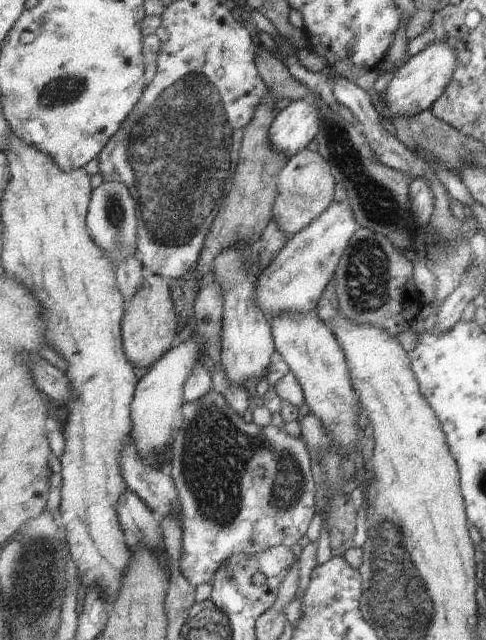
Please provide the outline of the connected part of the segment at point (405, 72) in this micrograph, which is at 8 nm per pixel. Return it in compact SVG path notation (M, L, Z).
M437 41L425 51L411 57L393 77L389 91L383 94L389 117L415 115L421 111L431 110L432 105L445 93L445 88L453 81L453 75L459 69L459 53L449 41Z

